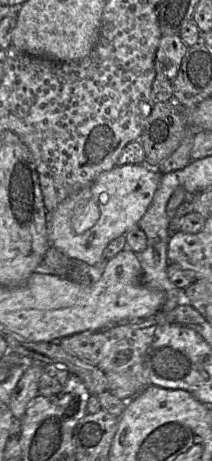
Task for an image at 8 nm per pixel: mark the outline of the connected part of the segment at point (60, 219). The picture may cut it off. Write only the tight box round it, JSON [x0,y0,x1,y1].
[47,164,162,266]

